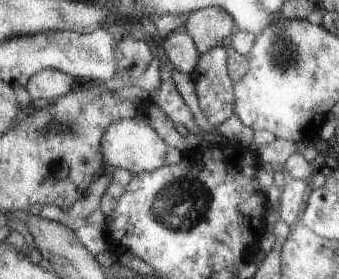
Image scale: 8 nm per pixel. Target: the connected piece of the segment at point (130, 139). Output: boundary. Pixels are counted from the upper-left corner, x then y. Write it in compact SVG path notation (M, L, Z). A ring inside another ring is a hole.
M123 119L109 128L109 131L105 131L103 146L105 168L126 169L134 174L155 171L167 163L167 153L169 145L151 125L147 125L141 119Z

